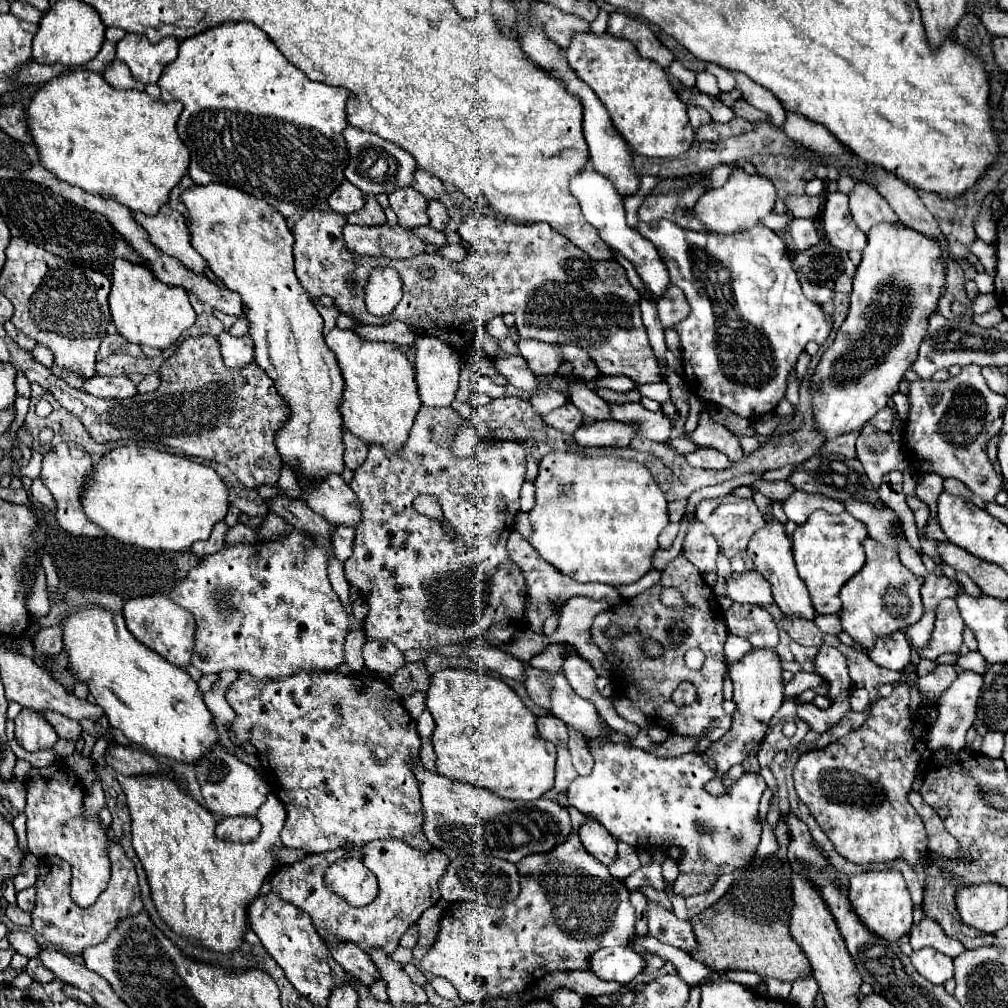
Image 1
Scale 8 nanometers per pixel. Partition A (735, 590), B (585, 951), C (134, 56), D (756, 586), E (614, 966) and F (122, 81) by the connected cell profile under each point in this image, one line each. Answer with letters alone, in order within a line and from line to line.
A D
B
C
E
F

